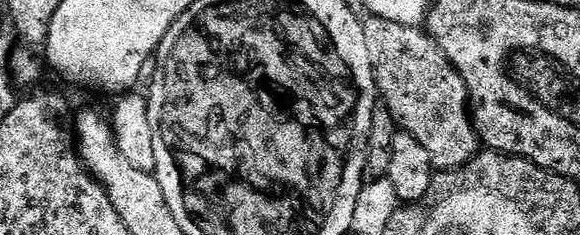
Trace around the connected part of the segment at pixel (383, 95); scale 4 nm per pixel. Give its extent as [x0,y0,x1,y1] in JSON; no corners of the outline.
[361,16,479,171]

